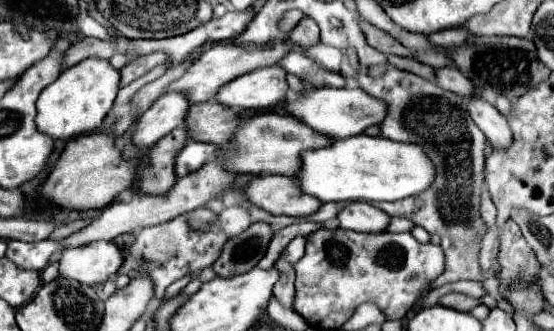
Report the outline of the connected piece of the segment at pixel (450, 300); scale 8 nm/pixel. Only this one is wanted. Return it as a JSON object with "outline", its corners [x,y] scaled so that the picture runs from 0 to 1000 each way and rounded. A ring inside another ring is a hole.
{"outline":[[[818,882],[818,888],[803,888],[803,894],[792,906],[792,918],[810,924],[810,931],[821,931],[821,937],[839,937],[839,943],[847,943],[847,937],[854,937],[857,924],[865,924],[868,906],[865,906],[865,900],[850,900],[850,894],[843,894],[843,888],[825,888],[825,882]]]}

